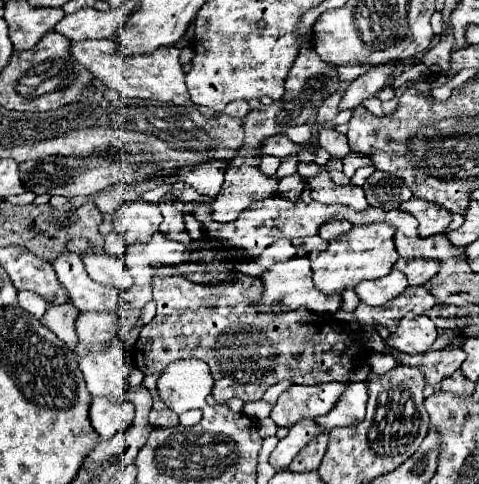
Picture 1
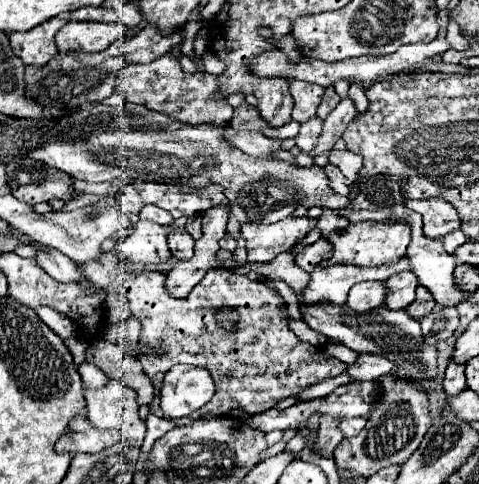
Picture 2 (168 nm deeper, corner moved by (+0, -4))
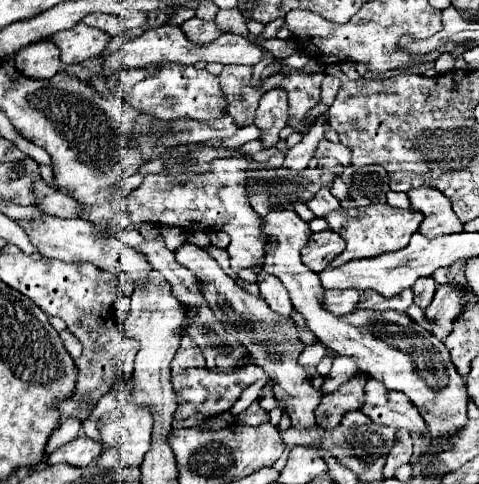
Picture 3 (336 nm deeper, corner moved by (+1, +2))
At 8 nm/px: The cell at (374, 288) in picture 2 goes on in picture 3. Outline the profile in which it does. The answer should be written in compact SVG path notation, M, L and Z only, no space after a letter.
M357 288L327 290L325 292L325 308L329 308L329 312L333 312L335 316L349 314L349 312L353 312L357 308L361 292L363 290L357 290Z

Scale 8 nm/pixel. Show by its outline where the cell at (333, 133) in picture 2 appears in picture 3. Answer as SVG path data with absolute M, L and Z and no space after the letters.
M327 120L325 122L315 122L309 128L309 132L303 136L303 140L299 144L295 144L293 148L289 148L283 166L291 168L291 170L303 170L309 164L309 160L313 158L313 154L317 150L317 144L325 138L327 128L329 128Z

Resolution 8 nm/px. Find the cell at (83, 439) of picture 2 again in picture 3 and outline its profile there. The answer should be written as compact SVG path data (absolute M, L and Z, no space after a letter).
M77 436L75 440L63 444L53 454L49 454L49 464L71 464L71 466L89 466L103 452L103 444L85 436Z

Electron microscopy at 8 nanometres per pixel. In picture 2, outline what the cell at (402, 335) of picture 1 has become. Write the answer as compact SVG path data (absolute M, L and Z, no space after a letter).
M360 354L358 360L346 368L346 372L352 380L364 382L364 380L378 380L378 378L390 374L390 370L394 370L394 368L396 366L384 356Z

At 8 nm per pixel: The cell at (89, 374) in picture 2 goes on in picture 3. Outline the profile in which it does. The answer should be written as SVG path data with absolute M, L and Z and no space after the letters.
M73 416L71 418L65 418L61 422L61 426L51 434L51 438L47 442L47 456L49 456L49 452L53 452L53 448L57 448L57 446L61 446L61 444L77 438L79 432L81 432L81 426L83 426L81 420L75 420Z

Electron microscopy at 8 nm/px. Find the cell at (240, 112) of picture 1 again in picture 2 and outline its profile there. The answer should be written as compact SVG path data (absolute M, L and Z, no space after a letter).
M164 54L150 64L128 64L120 72L114 92L120 94L126 102L144 104L148 110L168 114L178 122L188 122L194 126L196 124L228 126L234 108L226 100L214 100L216 82L218 78L208 72L186 74L172 54Z

